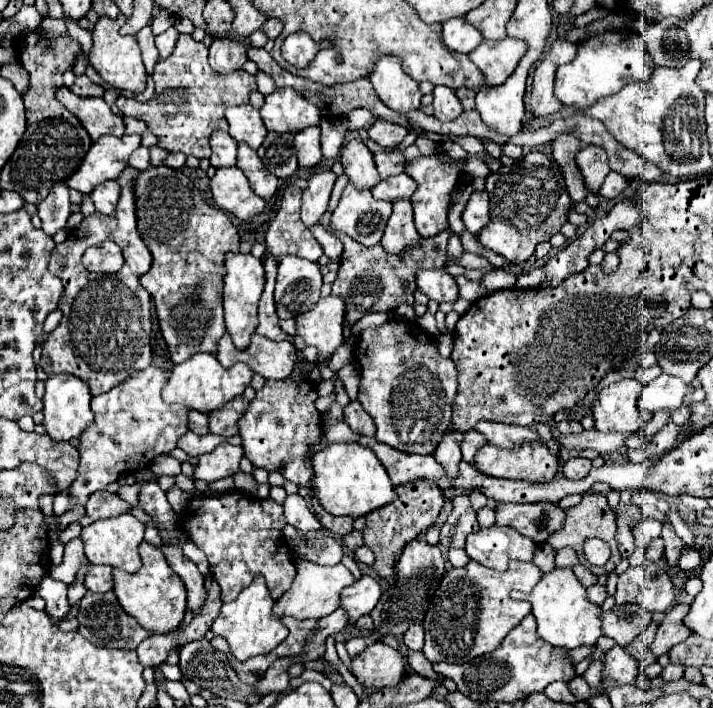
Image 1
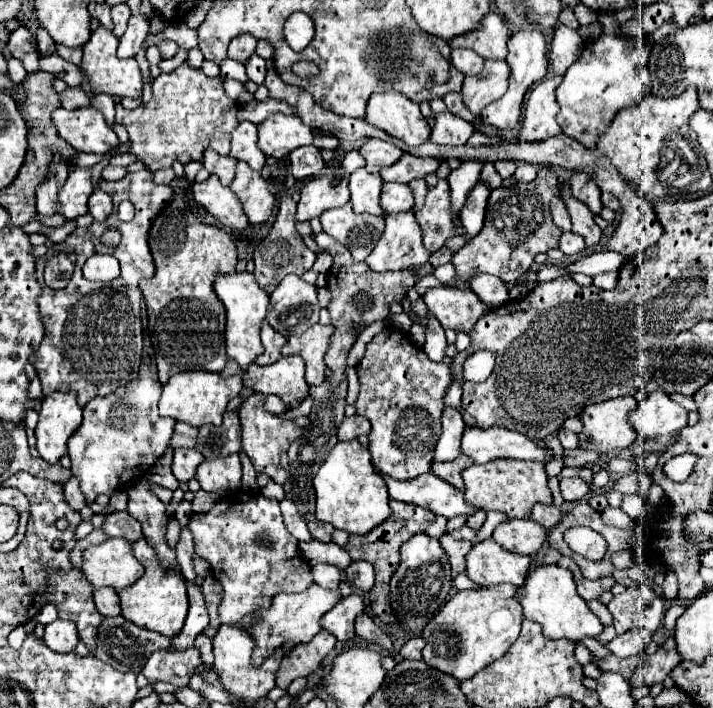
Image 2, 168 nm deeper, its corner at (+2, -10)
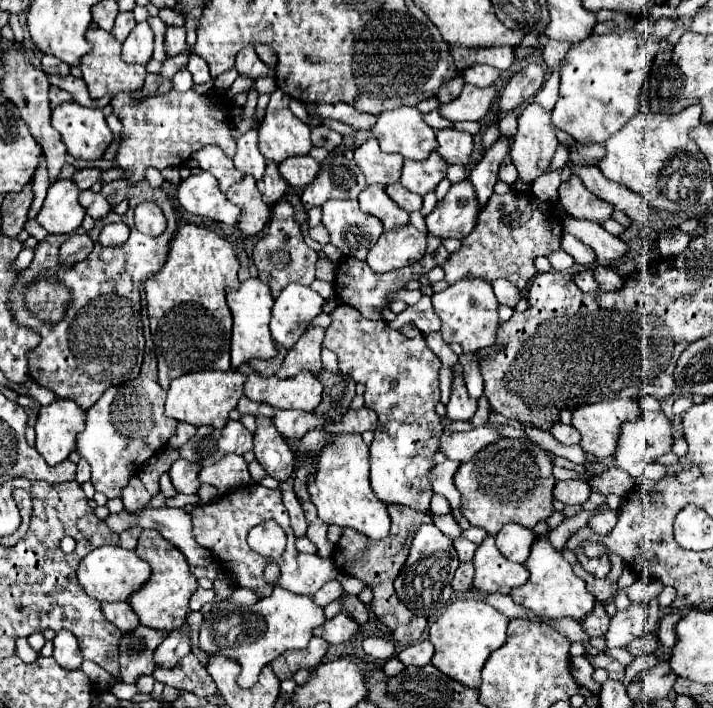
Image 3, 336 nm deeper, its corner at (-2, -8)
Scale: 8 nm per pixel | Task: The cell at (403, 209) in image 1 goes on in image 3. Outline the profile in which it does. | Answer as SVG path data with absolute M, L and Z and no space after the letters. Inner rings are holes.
M412 223L398 229L384 231L376 245L370 249L366 263L376 273L402 269L420 261L426 253L426 233L418 231Z

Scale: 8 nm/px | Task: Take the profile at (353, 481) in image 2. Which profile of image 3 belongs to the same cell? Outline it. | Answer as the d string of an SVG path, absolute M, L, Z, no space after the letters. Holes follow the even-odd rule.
M336 435L316 465L316 475L310 481L310 497L318 509L318 517L328 525L352 527L370 539L382 539L390 531L388 507L378 501L368 481L368 445L360 435Z

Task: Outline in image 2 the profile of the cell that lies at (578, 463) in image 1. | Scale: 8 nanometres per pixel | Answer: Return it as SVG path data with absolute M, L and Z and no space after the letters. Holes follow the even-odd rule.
M572 477L572 479L560 479L560 493L564 497L564 501L576 503L576 501L584 501L586 495L590 493L586 481L582 481L580 477Z

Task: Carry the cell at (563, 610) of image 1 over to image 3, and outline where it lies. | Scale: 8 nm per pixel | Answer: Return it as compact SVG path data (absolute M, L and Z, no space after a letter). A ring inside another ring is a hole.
M538 537L534 541L532 553L526 559L524 565L530 571L530 579L522 587L516 587L510 593L510 597L514 599L514 603L526 607L536 617L542 617L546 621L570 617L570 619L574 619L574 621L580 623L580 621L584 621L592 613L596 599L586 591L584 581L578 575L574 575L572 565L562 557L562 553L558 553L550 545L550 541L546 537Z

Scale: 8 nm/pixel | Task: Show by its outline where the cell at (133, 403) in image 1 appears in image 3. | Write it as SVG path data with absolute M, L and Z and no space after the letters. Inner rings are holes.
M138 377L110 387L86 411L86 429L76 437L76 451L92 467L90 483L108 499L120 497L126 481L130 481L150 457L166 447L168 437L174 435L178 421L164 415L164 399L166 391L158 381Z

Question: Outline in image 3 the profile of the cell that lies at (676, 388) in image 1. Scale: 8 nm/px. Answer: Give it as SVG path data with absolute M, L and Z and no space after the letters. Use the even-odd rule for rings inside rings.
M662 411L640 413L636 421L628 421L620 429L614 463L632 477L640 477L646 463L656 461L672 447L670 419Z

